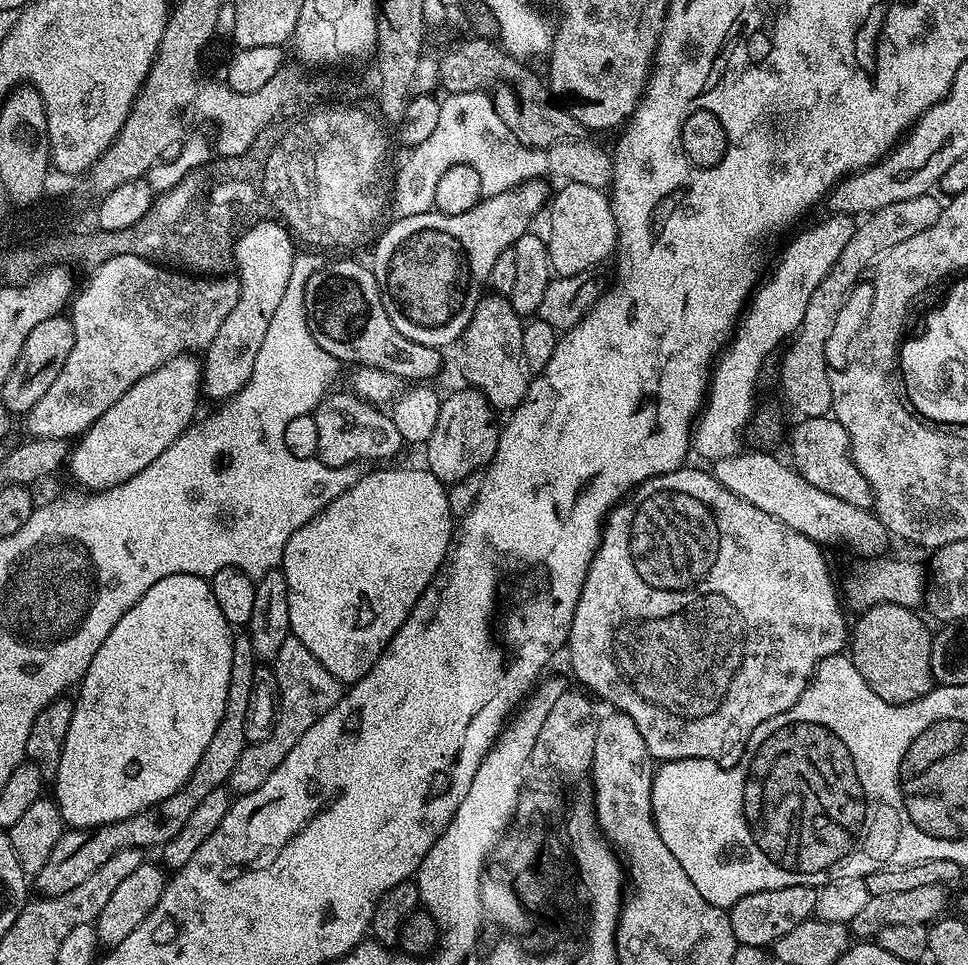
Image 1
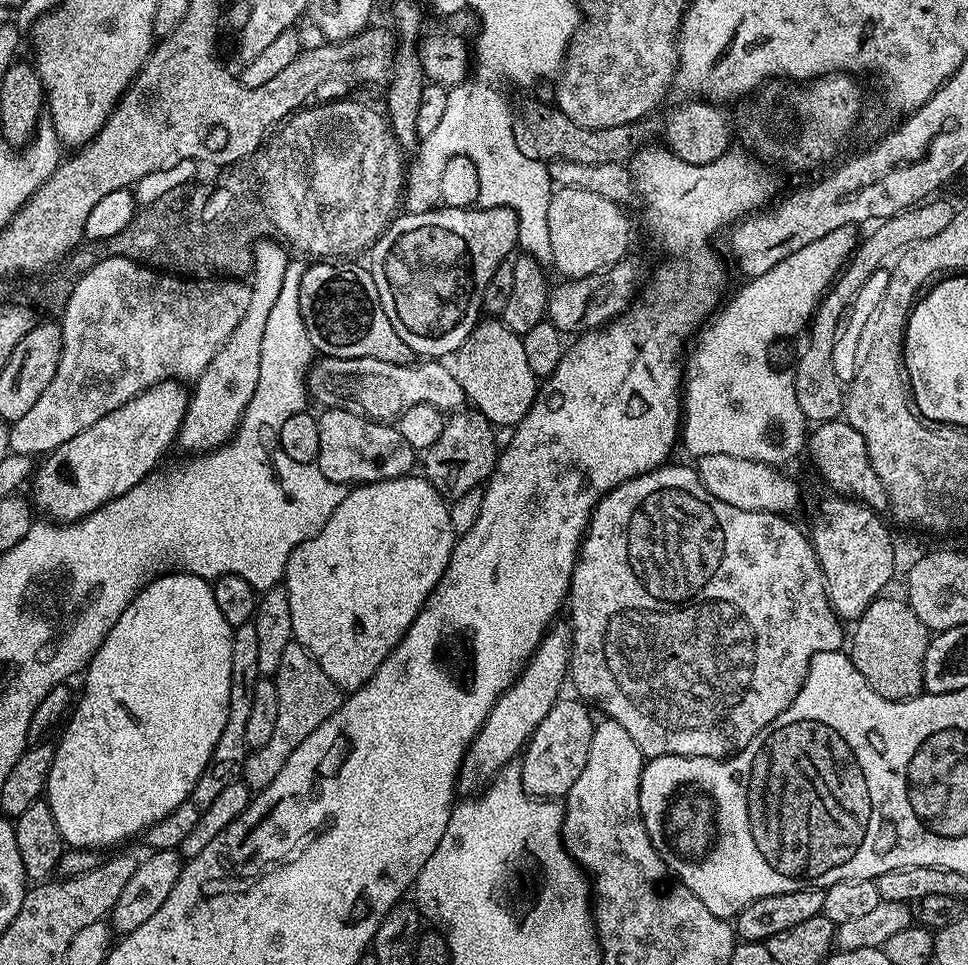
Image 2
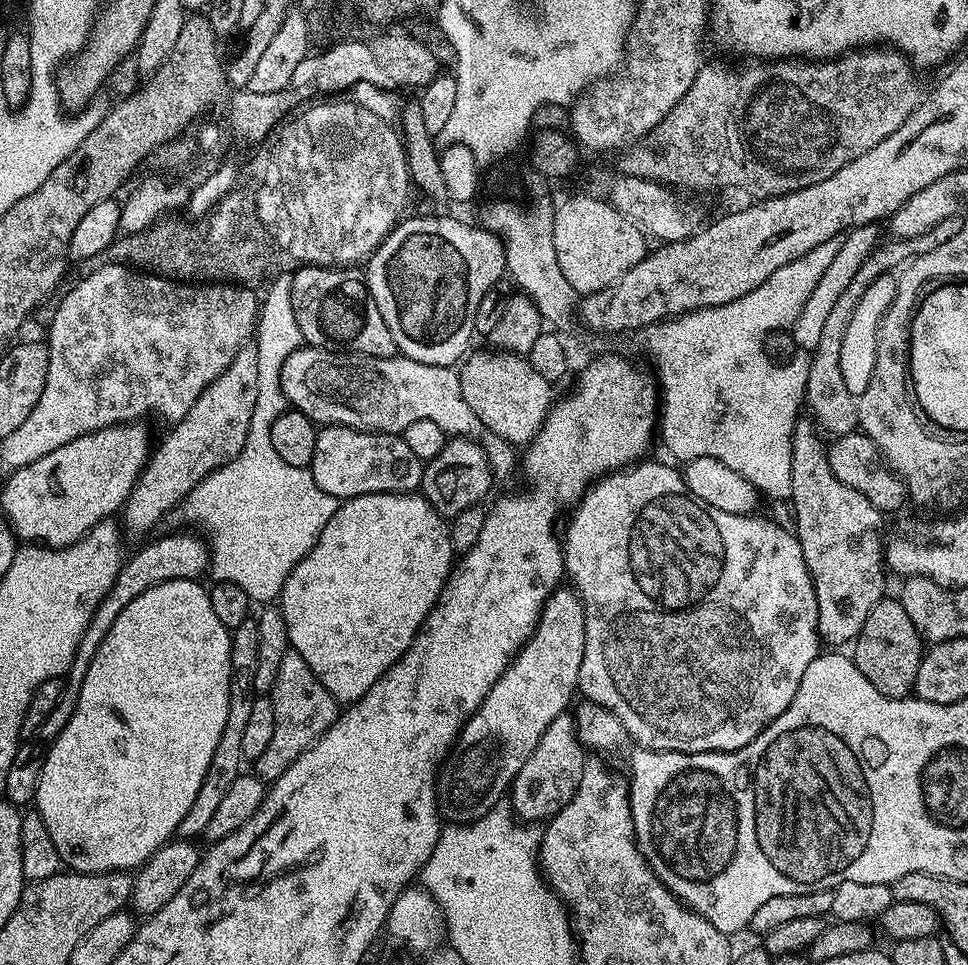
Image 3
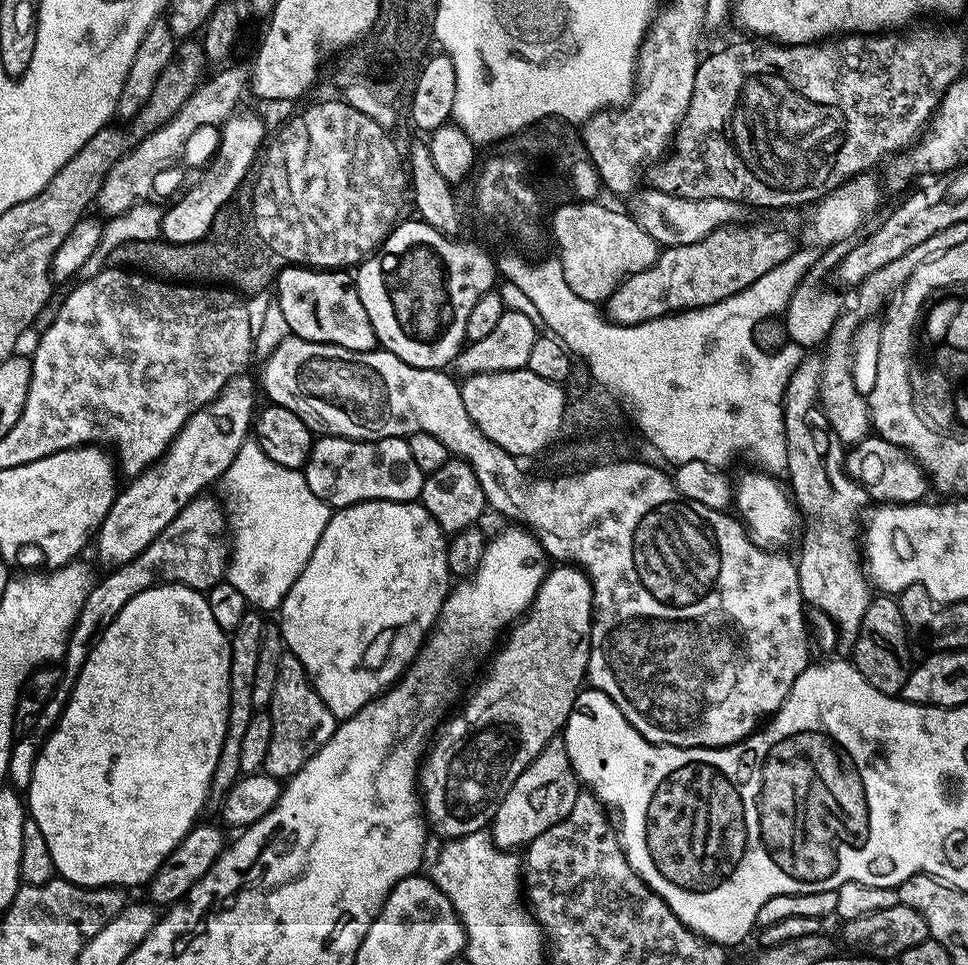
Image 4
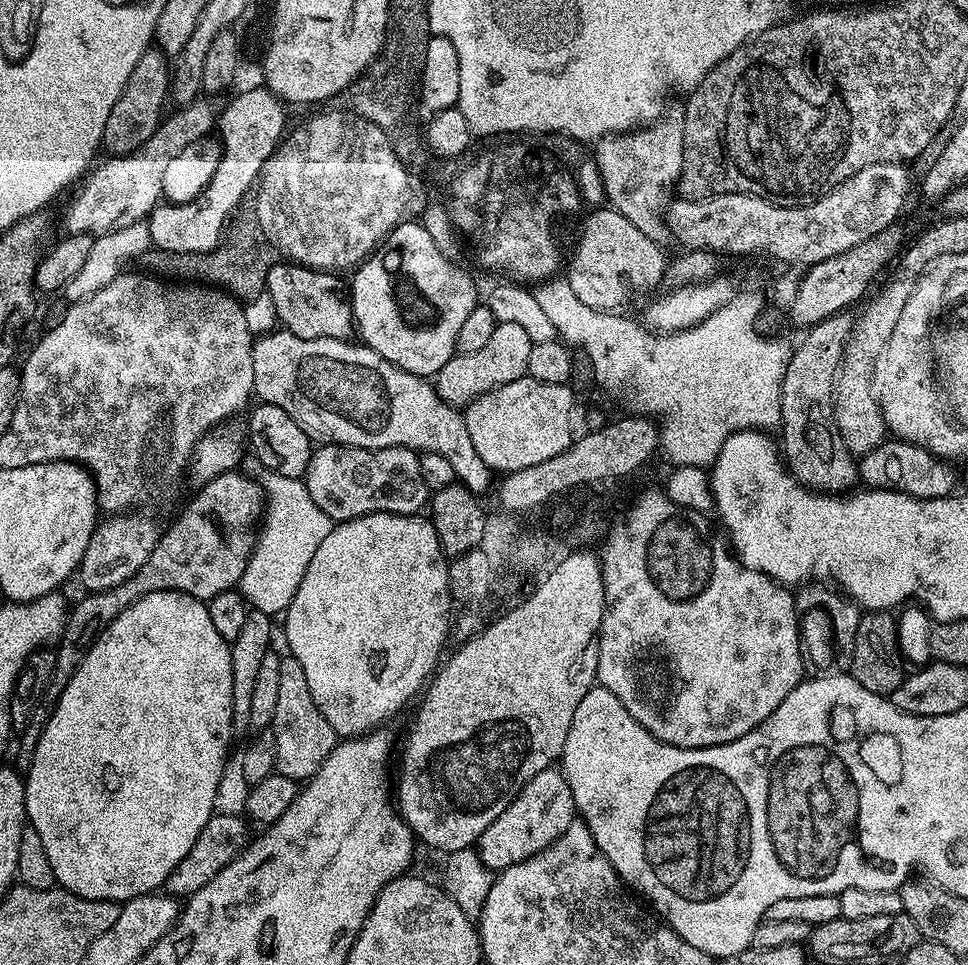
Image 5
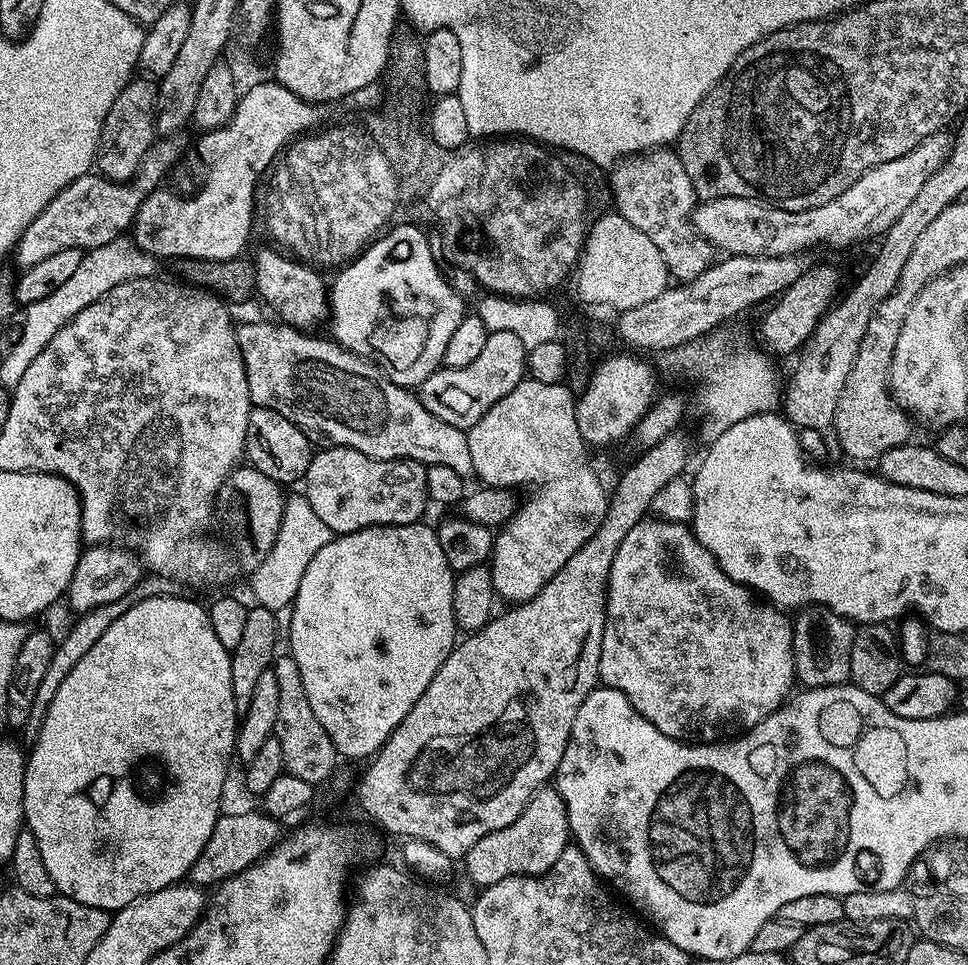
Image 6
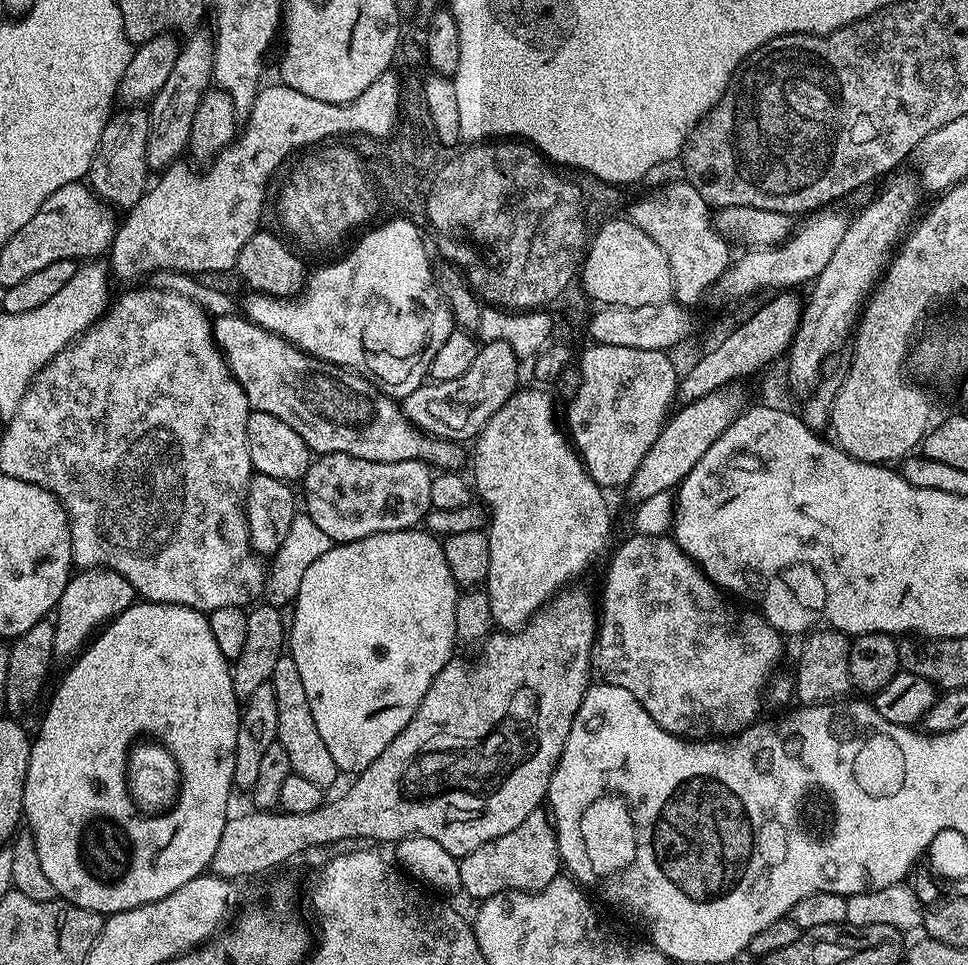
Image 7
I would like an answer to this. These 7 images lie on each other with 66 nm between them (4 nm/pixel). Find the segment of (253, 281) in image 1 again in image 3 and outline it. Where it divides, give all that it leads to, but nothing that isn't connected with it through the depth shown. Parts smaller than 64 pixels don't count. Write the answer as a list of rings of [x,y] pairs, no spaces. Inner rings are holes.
[[[245,346],[236,353],[236,357],[202,390],[202,394],[190,406],[186,415],[175,421],[171,425],[172,433],[161,442],[155,445],[154,451],[149,455],[144,471],[140,474],[140,479],[132,487],[132,492],[125,500],[122,509],[124,516],[123,527],[129,528],[132,532],[144,532],[147,528],[152,528],[160,520],[163,512],[168,512],[172,507],[179,505],[184,497],[195,484],[202,482],[214,470],[218,470],[222,465],[228,464],[240,452],[246,440],[246,434],[250,428],[250,418],[254,412],[254,402],[258,400],[258,366],[256,357],[251,347]]]

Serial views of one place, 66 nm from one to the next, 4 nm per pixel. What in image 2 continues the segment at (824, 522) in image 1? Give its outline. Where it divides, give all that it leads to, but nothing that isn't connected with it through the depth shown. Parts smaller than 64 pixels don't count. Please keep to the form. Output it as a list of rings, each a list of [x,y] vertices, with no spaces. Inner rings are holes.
[[[708,454],[697,457],[696,469],[708,493],[740,510],[783,515],[791,513],[790,510],[800,500],[800,490],[792,479],[780,474],[773,465],[758,463],[757,460],[733,458],[728,454]]]

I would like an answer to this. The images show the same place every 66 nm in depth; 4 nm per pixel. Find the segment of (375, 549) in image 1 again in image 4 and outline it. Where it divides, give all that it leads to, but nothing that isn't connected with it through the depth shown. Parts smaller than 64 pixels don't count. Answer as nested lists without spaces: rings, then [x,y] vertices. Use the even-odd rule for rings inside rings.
[[[371,500],[360,502],[354,506],[337,508],[332,513],[330,522],[326,522],[326,530],[322,530],[322,538],[318,546],[314,546],[314,554],[310,554],[310,562],[298,574],[294,586],[286,594],[286,598],[278,609],[278,627],[280,635],[284,637],[284,647],[306,670],[318,698],[326,702],[330,714],[334,714],[337,721],[343,722],[357,716],[377,696],[383,696],[393,684],[399,681],[412,665],[412,661],[424,647],[429,632],[436,627],[436,620],[440,617],[442,606],[446,602],[450,591],[450,573],[448,571],[448,541],[449,537],[438,526],[438,522],[419,502],[386,502],[385,500]]]

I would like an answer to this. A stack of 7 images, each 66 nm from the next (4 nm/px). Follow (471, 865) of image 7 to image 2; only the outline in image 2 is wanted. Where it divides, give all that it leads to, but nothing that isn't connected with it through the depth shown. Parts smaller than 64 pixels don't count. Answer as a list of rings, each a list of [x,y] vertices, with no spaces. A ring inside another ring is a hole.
[[[571,699],[557,700],[550,714],[546,714],[546,718],[538,722],[534,734],[528,739],[519,765],[522,786],[529,797],[567,797],[570,786],[574,786],[574,782],[578,782],[578,774],[582,774],[582,766],[586,766],[594,719],[592,720],[591,714],[588,713],[589,705],[583,699]]]

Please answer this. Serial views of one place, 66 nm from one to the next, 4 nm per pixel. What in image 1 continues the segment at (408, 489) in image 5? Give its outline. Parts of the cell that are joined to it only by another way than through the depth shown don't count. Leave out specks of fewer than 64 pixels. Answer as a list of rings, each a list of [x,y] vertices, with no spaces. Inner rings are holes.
[[[351,390],[345,392],[329,391],[314,413],[316,425],[318,426],[318,450],[316,456],[326,466],[341,468],[347,464],[354,464],[360,461],[380,460],[376,462],[388,462],[391,456],[396,456],[402,449],[402,441],[398,434],[398,426],[394,426],[391,415],[383,407],[369,404]]]

